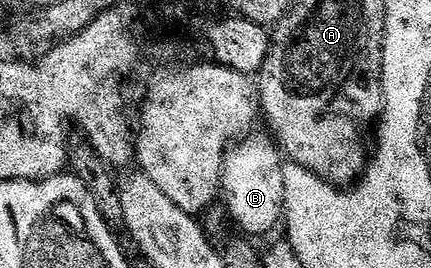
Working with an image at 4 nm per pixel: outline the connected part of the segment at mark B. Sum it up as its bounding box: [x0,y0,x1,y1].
[219,135,286,236]

